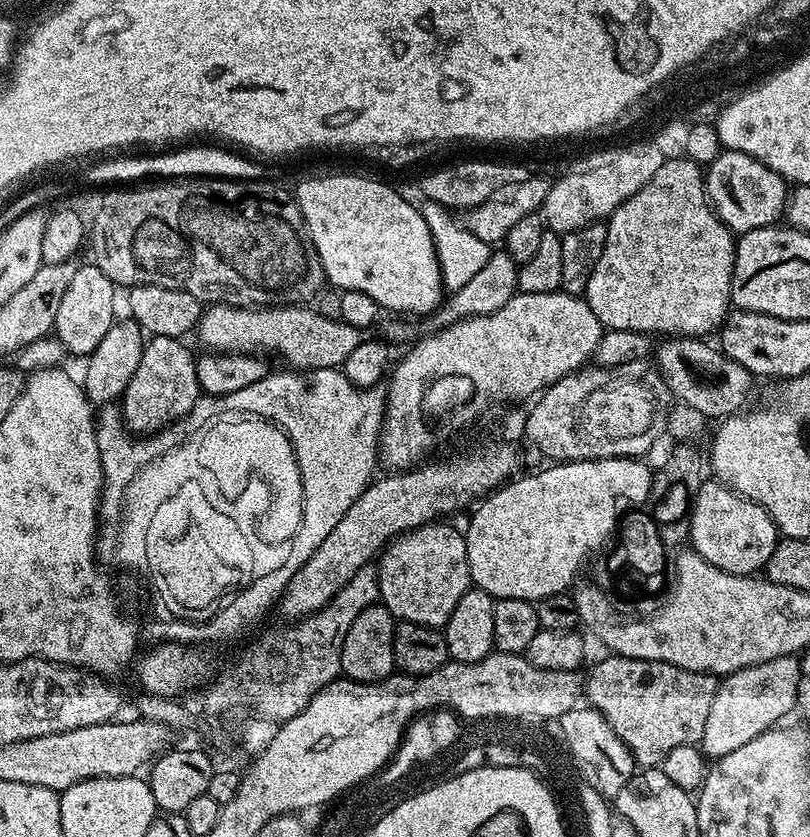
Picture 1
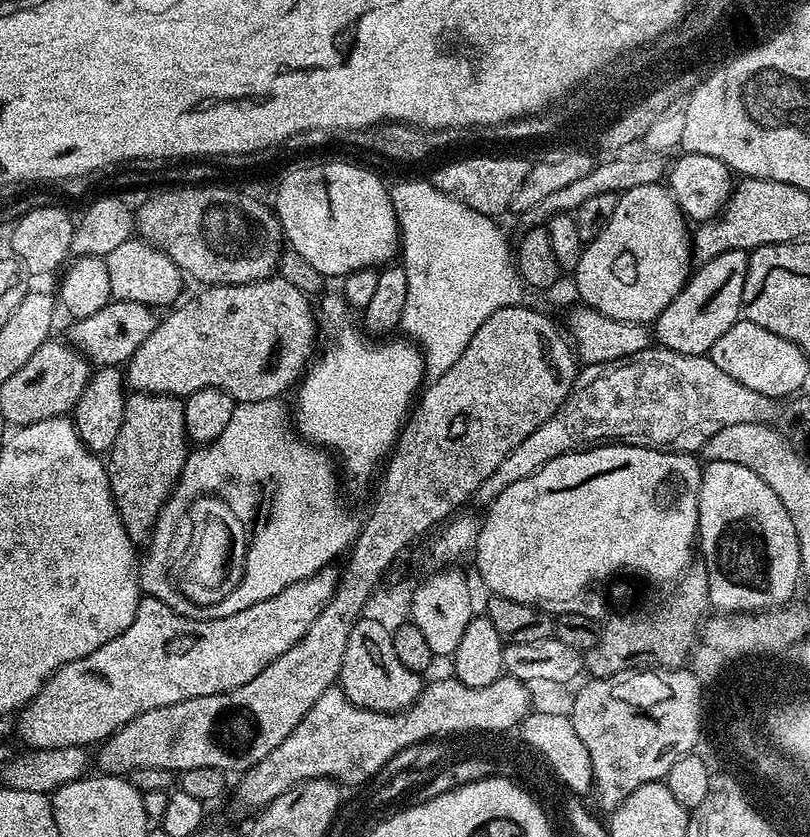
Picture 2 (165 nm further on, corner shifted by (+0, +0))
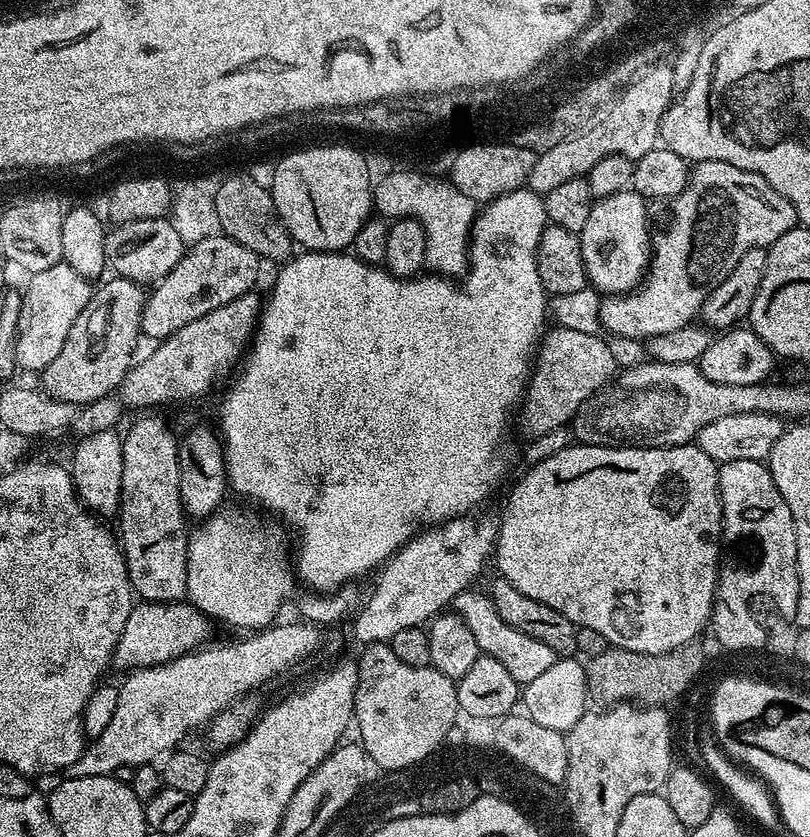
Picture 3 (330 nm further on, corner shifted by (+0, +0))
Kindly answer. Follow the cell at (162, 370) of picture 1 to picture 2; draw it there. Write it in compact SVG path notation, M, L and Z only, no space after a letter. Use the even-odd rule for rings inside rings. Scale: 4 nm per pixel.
M138 391L125 399L122 430L118 430L112 451L107 453L106 467L122 526L126 526L133 544L143 545L143 540L157 531L164 503L188 461L189 444L183 399Z

